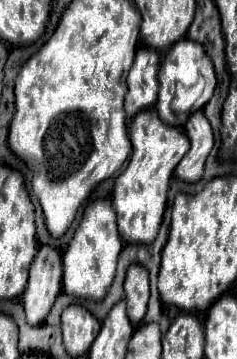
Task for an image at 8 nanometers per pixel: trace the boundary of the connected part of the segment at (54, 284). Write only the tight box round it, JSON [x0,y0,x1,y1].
[23,245,61,325]

